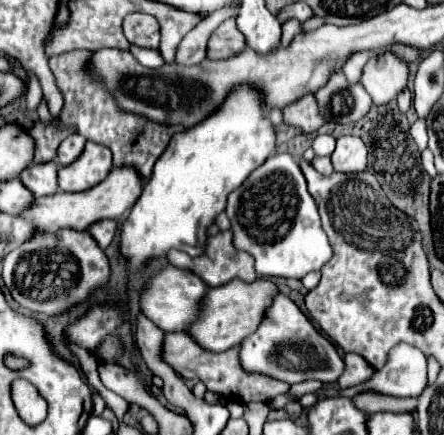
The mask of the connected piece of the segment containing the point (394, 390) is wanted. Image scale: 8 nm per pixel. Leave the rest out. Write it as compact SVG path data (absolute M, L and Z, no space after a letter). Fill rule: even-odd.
M399 344L391 350L387 366L377 370L371 380L347 390L329 390L327 396L353 398L363 390L375 390L387 396L419 396L427 386L427 358L415 346Z

